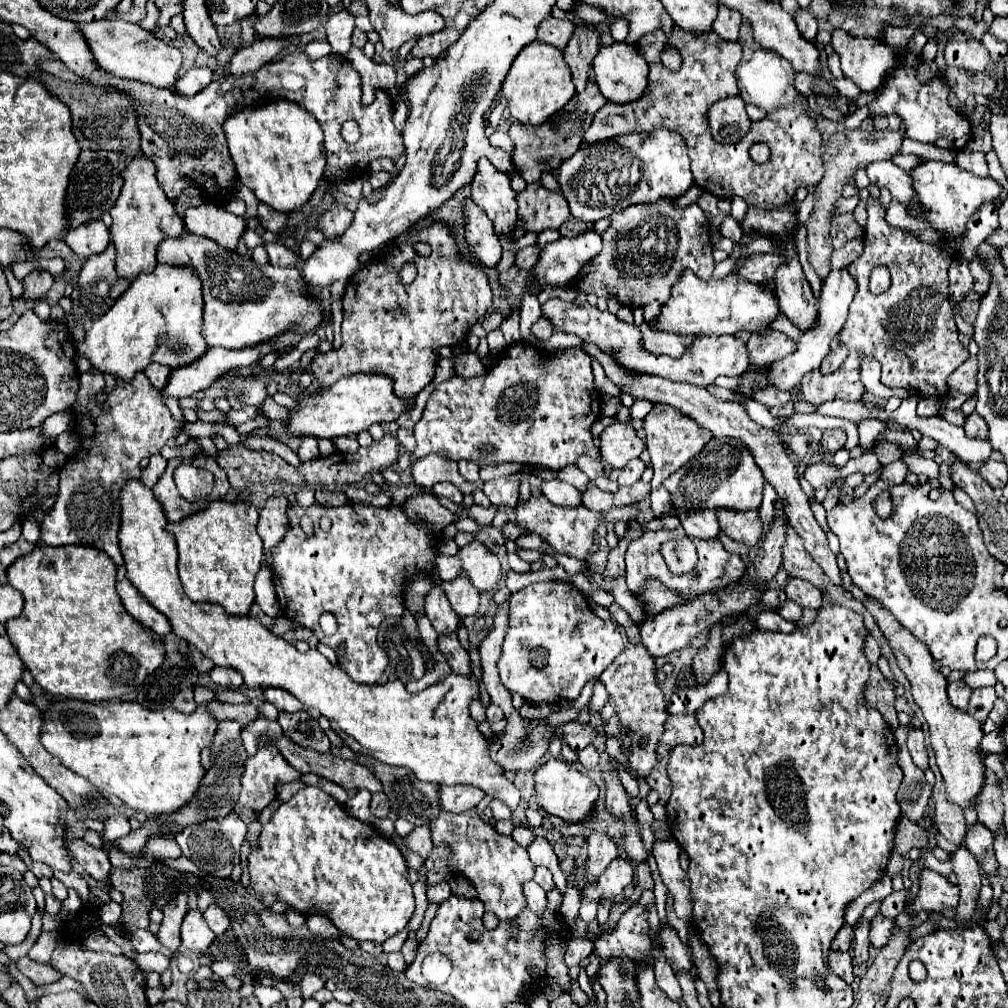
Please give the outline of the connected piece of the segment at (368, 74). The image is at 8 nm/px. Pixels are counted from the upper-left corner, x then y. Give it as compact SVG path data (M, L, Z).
M351 48L347 58L363 78L363 105L369 105L375 100L377 90L383 90L385 94L389 94L393 98L393 102L397 100L399 88L397 88L397 72L395 72L393 62L375 64L359 48Z

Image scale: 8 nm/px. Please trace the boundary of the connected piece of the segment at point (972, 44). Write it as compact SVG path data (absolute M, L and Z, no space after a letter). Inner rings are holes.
M957 32L957 36L953 36L945 46L945 60L947 66L965 68L969 72L983 72L989 64L989 52L973 36Z

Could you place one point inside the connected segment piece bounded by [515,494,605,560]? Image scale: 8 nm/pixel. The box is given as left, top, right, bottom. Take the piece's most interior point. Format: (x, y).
(567, 530)

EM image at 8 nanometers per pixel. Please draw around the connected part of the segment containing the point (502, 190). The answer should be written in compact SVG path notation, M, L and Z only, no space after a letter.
M489 158L477 162L477 172L471 180L471 198L487 212L495 232L505 232L511 238L517 222L515 192L509 184L509 176L499 172Z

